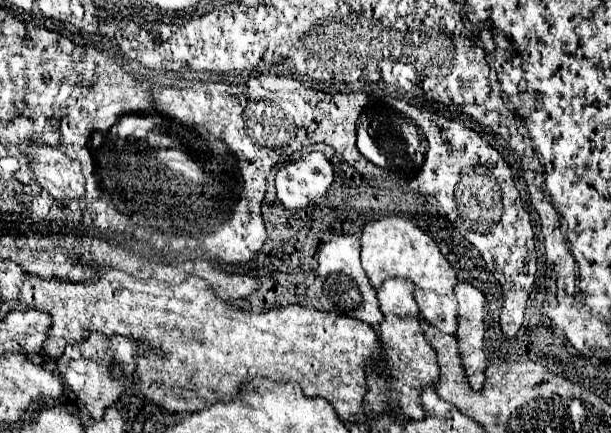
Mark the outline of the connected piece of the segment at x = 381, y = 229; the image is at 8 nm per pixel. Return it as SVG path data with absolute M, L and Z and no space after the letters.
M397 215L383 217L365 225L361 233L361 265L377 289L389 277L405 277L415 283L415 297L421 309L421 315L427 317L427 323L437 327L443 333L457 331L457 297L453 287L457 285L457 275L449 261L441 255L437 243L423 233L411 219Z

